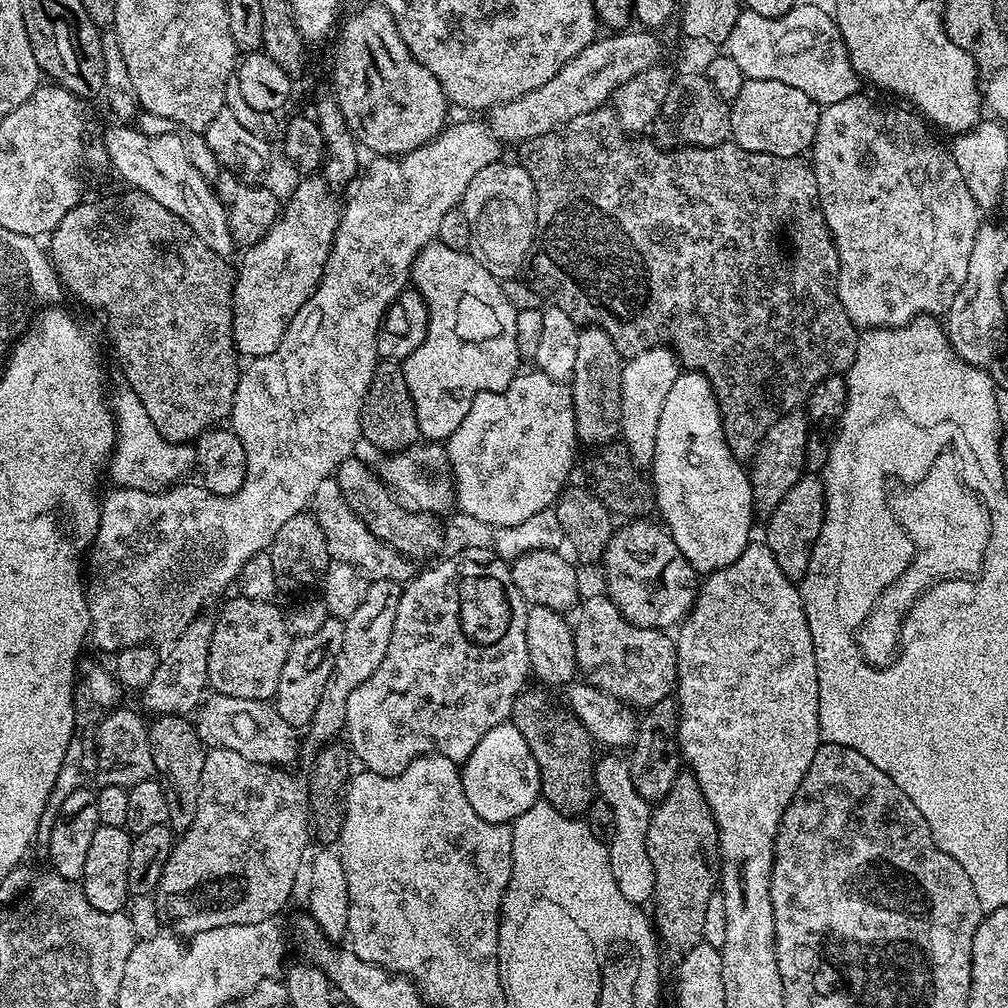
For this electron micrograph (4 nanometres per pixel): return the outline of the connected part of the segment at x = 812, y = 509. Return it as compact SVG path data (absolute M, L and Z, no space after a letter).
M805 474L800 477L790 490L786 490L786 498L778 502L772 516L767 517L768 536L766 542L774 554L774 562L782 566L786 577L798 582L808 572L808 563L814 542L822 530L824 521L824 481L819 475Z

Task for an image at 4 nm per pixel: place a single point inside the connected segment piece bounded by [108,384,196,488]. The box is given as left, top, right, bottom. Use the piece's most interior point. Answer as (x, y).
(141, 456)

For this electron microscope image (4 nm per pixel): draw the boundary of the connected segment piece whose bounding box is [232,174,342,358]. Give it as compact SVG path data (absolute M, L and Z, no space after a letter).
M305 175L291 199L283 205L279 219L272 228L256 244L243 249L244 257L240 260L240 268L238 264L235 269L236 285L232 291L232 308L236 311L236 319L232 320L232 337L241 357L255 358L274 351L282 342L294 314L298 314L298 310L302 310L302 306L314 294L324 273L328 255L332 253L334 234L342 211L341 201L336 201L331 190L329 181L323 175Z

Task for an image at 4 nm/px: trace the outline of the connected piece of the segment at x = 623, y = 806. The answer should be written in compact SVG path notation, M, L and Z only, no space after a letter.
M604 754L608 756L604 756L595 761L594 764L594 788L595 791L598 793L599 799L600 796L602 799L605 800L606 803L608 803L608 808L610 811L612 811L612 841L607 841L607 849L608 849L608 856L609 856L609 862L610 862L610 868L613 870L614 879L616 882L618 882L618 886L621 887L622 894L626 896L630 900L630 902L637 904L639 906L646 905L645 903L648 900L651 901L653 899L652 895L652 887L654 886L654 866L650 862L650 854L648 853L648 823L650 822L650 818L652 817L652 808L650 807L649 801L644 800L643 796L641 794L638 794L638 790L634 788L634 783L630 780L630 770L628 769L628 760L622 758L622 760L619 760L619 755L616 754Z

